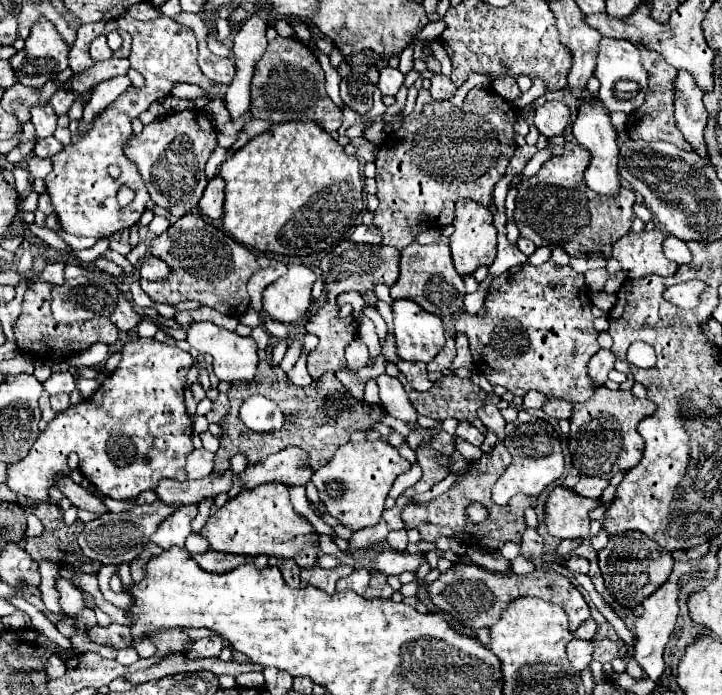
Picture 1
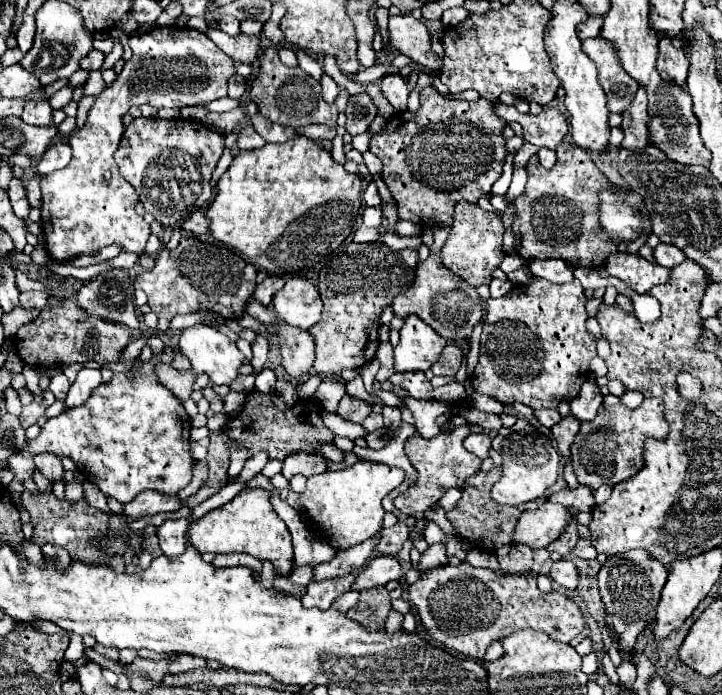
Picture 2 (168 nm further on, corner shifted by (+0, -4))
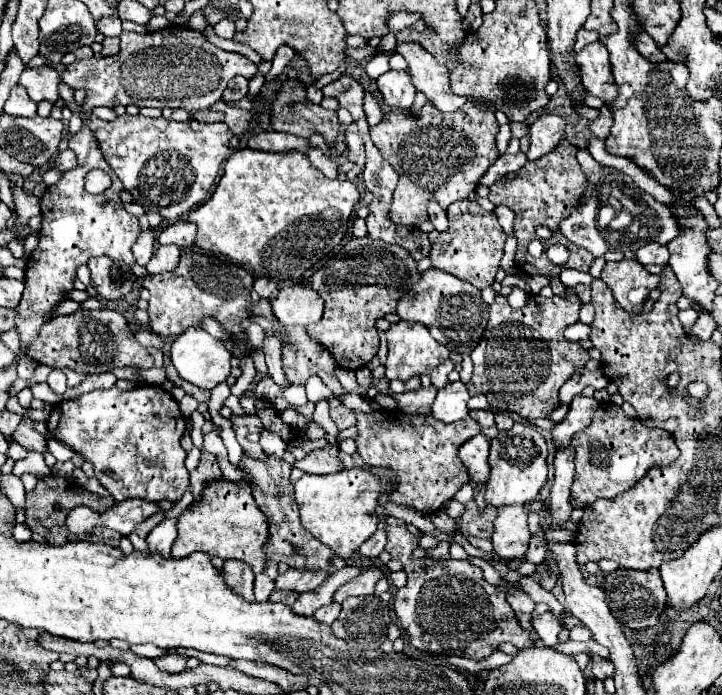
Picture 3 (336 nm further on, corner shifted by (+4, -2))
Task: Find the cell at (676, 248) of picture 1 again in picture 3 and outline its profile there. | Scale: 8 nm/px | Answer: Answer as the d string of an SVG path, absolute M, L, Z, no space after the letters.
M647 243L641 249L637 249L637 261L641 265L649 265L649 263L657 263L657 265L667 265L669 261L669 251L665 245L655 245L655 243Z

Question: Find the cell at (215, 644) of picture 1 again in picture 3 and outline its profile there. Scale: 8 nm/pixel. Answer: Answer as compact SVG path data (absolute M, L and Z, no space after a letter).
M165 655L165 657L157 657L155 663L159 665L159 669L167 673L181 673L187 667L187 657L185 655Z

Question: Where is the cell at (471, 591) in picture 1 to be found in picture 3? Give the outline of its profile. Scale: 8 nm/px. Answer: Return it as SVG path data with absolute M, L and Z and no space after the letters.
M387 525L387 551L393 559L401 559L407 583L397 589L393 597L393 609L403 631L409 635L413 647L429 653L461 655L475 661L489 657L499 643L509 641L517 649L531 647L537 633L527 631L517 621L505 587L491 585L483 579L483 571L469 561L435 561L435 559L413 559L417 541L425 535L414 535L405 526Z

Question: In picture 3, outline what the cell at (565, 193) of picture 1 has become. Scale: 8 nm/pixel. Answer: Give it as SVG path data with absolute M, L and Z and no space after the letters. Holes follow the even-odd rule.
M563 139L551 153L543 155L543 159L539 161L527 161L523 165L523 169L515 175L507 175L503 177L501 181L497 181L493 187L491 187L491 193L489 193L489 199L499 205L507 205L513 209L515 213L515 223L513 223L513 231L515 231L515 237L517 237L517 251L515 251L515 265L519 267L519 271L523 271L525 275L547 275L547 277L553 277L553 275L559 275L561 267L569 267L569 269L579 269L579 271L589 271L591 267L591 261L593 261L593 255L587 251L587 249L581 249L577 247L575 243L567 241L563 237L563 233L559 233L559 223L571 215L571 209L575 209L581 199L583 199L583 193L587 191L587 177L581 169L581 165L577 163L577 151L579 147L575 147L573 143L569 143L567 139ZM539 225L545 225L551 229L553 237L551 239L545 239L543 243L543 253L541 257L531 257L529 251L527 251L527 245L533 241L533 239L539 239L537 237L537 227ZM553 243L561 243L569 249L571 257L565 265L553 265L549 259L547 259L547 247L551 247Z

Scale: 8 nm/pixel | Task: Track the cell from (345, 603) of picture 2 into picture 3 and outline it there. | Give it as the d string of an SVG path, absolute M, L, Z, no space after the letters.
M333 601L331 605L325 605L325 607L317 609L317 611L315 611L315 619L317 619L317 621L321 621L321 623L327 623L327 625L331 625L331 623L337 619L339 611L341 611L341 605Z

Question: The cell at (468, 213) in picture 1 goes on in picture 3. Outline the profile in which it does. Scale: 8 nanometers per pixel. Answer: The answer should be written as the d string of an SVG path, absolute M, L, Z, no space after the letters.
M455 201L449 209L449 229L437 237L437 241L431 247L431 261L433 267L451 273L477 289L489 287L495 281L495 275L499 271L499 261L503 257L503 243L505 243L505 231L501 229L497 215L485 211L477 201Z

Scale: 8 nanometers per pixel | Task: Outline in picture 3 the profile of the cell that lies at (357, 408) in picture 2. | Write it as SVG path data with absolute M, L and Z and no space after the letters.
M331 397L331 399L329 399L329 405L331 405L331 419L333 419L335 425L339 427L339 431L341 431L341 429L347 429L347 427L351 427L351 425L357 423L355 413L347 411L337 397Z

